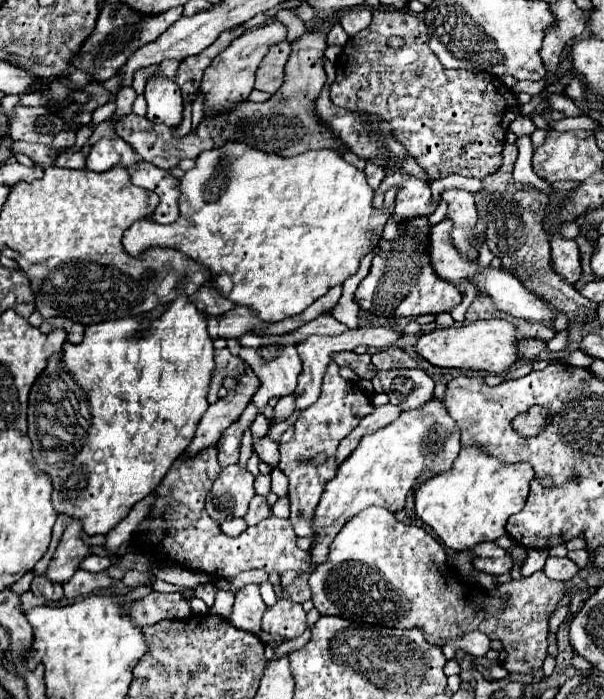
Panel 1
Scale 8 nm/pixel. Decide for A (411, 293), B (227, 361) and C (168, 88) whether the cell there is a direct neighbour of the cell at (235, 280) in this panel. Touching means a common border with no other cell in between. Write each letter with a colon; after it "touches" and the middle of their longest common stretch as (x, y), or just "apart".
A: touches (382, 231)
B: apart
C: apart

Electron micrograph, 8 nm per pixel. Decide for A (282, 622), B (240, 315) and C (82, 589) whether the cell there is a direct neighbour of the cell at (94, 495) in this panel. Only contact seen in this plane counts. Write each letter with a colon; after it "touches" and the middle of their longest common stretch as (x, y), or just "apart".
A: apart
B: touches (207, 330)
C: apart

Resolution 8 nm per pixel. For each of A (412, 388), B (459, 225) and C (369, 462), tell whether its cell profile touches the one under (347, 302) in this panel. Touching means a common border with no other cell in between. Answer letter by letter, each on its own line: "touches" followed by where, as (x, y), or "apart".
A: apart
B: apart
C: apart

